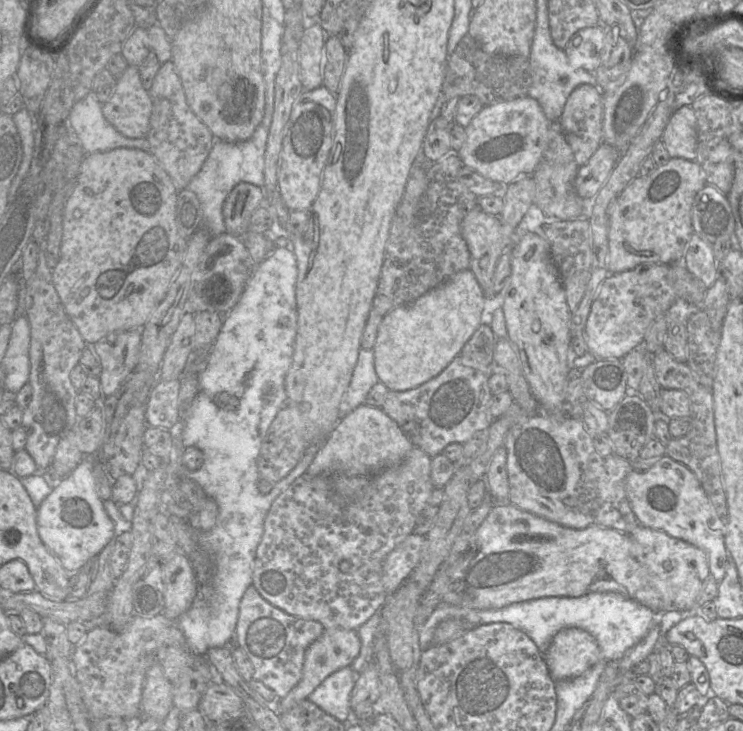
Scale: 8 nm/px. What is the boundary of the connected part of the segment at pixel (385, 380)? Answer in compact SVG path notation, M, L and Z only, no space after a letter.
M470 269L462 270L382 319L373 347L378 379L390 391L416 388L437 376L460 354L481 324L485 295Z

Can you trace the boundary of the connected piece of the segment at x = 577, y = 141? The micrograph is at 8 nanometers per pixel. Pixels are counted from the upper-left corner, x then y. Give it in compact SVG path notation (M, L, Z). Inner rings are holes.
M581 84L569 95L559 124L579 167L585 165L603 143L603 94L597 86Z

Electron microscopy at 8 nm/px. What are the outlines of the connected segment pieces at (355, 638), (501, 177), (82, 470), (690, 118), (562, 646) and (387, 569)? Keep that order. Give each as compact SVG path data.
M341 628L324 629L323 634L317 638L305 651L302 676L299 682L283 698L277 699L272 705L278 714L282 714L300 701L308 699L313 690L329 675L337 670L350 666L360 653L361 642L356 630Z
M529 95L510 101L484 106L465 127L466 140L458 151L463 163L492 181L510 184L521 175L532 175L540 163L547 147L552 122L545 116L538 101Z
M85 455L83 460L79 463L79 465L65 478L58 481L57 486L52 490L50 495L48 495L41 505L37 508L37 529L40 539L43 544L47 547L47 549L52 553L52 555L60 562L62 567L67 572L75 572L79 568L81 568L90 558L97 556L102 549L109 543L111 539L117 536L117 527L115 523L111 520L111 518L107 515L104 506L103 500L101 500L96 492L96 484L94 479L94 467L95 467L95 456L93 455Z
M682 106L673 112L661 141L670 158L696 160L697 119L691 106Z
M570 627L555 634L544 660L554 681L580 676L600 659L595 638L587 631Z
M411 533L386 557L383 564L383 586L392 595L408 578L420 560L425 535Z

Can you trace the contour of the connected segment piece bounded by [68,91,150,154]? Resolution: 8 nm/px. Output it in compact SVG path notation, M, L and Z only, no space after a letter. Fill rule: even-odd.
M91 91L74 103L68 124L87 154L116 148L138 148L150 151L147 138L130 139L119 133L104 117L102 105Z

